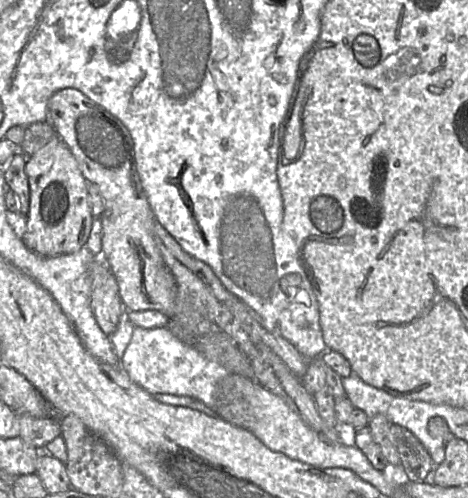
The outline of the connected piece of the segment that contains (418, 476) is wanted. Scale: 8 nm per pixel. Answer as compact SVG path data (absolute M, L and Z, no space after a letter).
M393 424L391 434L410 482L423 482L435 467L429 452L420 440L403 426Z

